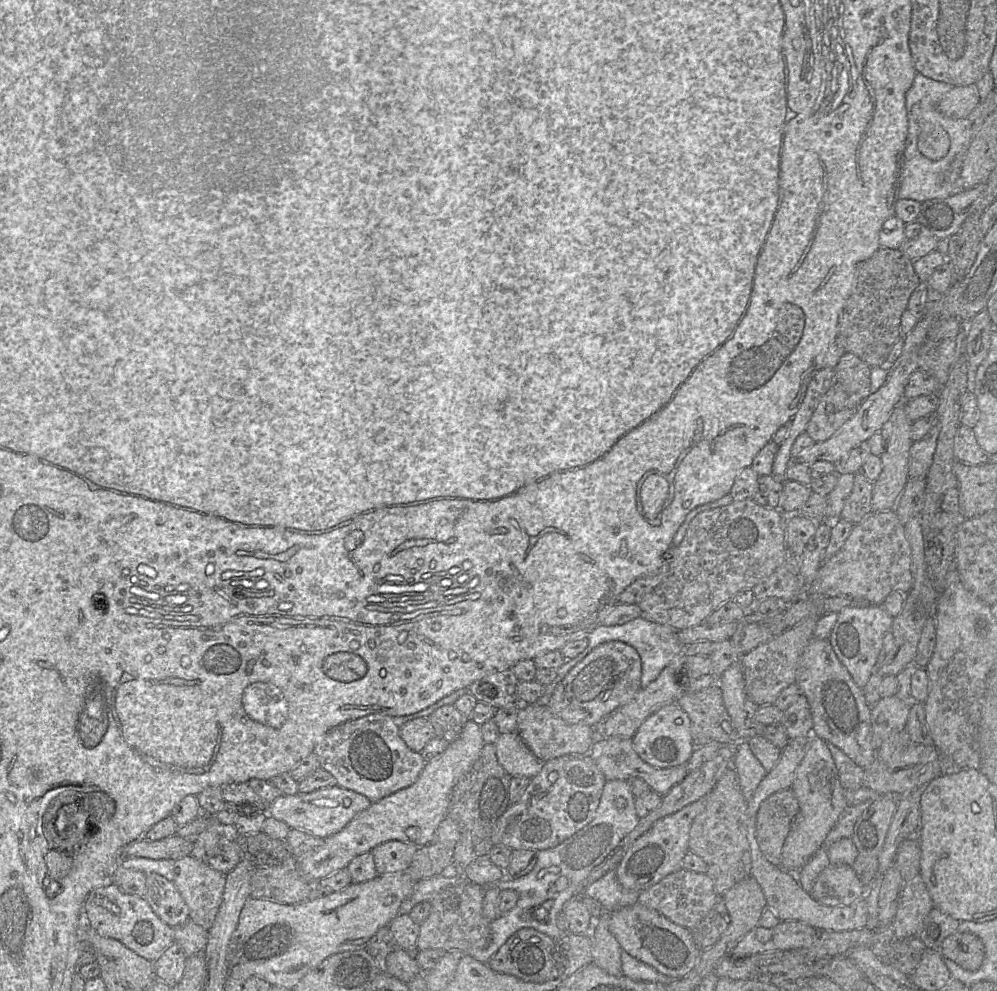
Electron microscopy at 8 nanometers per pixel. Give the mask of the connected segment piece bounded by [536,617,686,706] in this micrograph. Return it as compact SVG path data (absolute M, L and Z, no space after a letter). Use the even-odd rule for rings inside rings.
M642 617L635 618L620 625L602 625L598 624L588 635L588 645L581 653L565 662L557 669L556 678L545 686L544 694L537 700L537 704L548 705L556 686L563 680L565 675L583 658L585 658L593 649L601 644L610 641L621 641L629 644L638 652L641 659L641 688L647 687L654 681L661 671L678 655L685 652L685 648L678 639L678 631L668 625L663 625L648 621Z

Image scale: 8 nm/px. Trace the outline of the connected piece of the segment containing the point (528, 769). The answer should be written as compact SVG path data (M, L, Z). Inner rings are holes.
M516 731L501 734L494 745L498 762L512 777L531 779L541 771L543 762L532 753Z

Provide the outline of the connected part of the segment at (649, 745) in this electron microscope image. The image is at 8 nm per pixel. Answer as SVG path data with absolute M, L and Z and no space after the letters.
M677 702L668 704L649 716L632 738L633 748L646 763L657 768L686 765L694 749L690 719Z

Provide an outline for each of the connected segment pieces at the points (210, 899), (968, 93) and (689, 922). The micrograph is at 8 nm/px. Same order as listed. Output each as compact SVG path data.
M192 855L176 859L173 883L189 909L194 923L208 931L212 926L226 881L226 874L211 868Z
M975 84L953 87L940 100L938 111L951 119L967 118L980 102L975 88Z
M682 868L640 892L637 902L656 910L671 922L692 930L705 918L720 897L706 873L697 873Z

